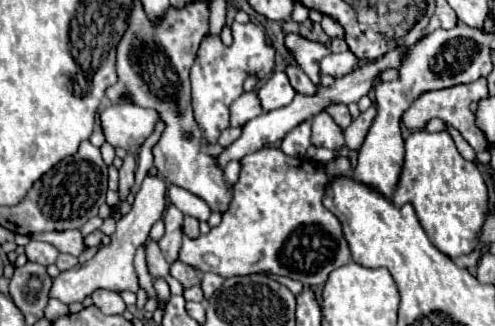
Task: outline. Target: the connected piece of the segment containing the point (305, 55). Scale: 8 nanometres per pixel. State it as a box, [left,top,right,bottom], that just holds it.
[285,34,329,84]

